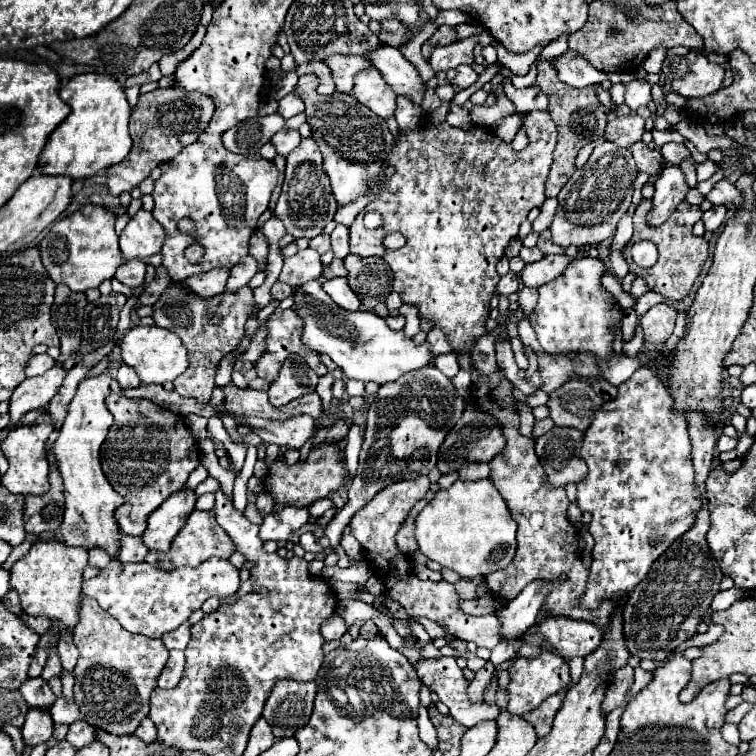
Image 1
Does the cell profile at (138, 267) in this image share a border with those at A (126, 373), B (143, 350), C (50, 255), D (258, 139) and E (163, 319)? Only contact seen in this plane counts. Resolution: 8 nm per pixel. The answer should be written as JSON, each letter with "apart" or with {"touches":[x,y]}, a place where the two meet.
{"A":"apart","B":"apart","C":{"touches":[117,267]},"D":"apart","E":"apart"}

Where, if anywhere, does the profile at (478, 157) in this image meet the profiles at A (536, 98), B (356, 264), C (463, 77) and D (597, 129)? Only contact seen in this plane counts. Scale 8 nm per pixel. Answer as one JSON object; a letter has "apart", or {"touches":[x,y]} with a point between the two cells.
{"A":{"touches":[534,110]},"B":{"touches":[383,260]},"C":"apart","D":{"touches":[552,152]}}

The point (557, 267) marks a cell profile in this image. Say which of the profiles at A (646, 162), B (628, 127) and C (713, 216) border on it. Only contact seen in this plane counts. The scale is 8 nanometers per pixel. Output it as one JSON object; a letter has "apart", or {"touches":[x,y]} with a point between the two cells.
{"A":"apart","B":"apart","C":"apart"}

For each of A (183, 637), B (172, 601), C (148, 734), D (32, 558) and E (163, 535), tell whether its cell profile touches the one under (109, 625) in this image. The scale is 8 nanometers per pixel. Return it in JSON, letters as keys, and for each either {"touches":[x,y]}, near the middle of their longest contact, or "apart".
{"A":{"touches":[164,646]},"B":{"touches":[119,621]},"C":{"touches":[139,724]},"D":{"touches":[79,612]},"E":"apart"}

